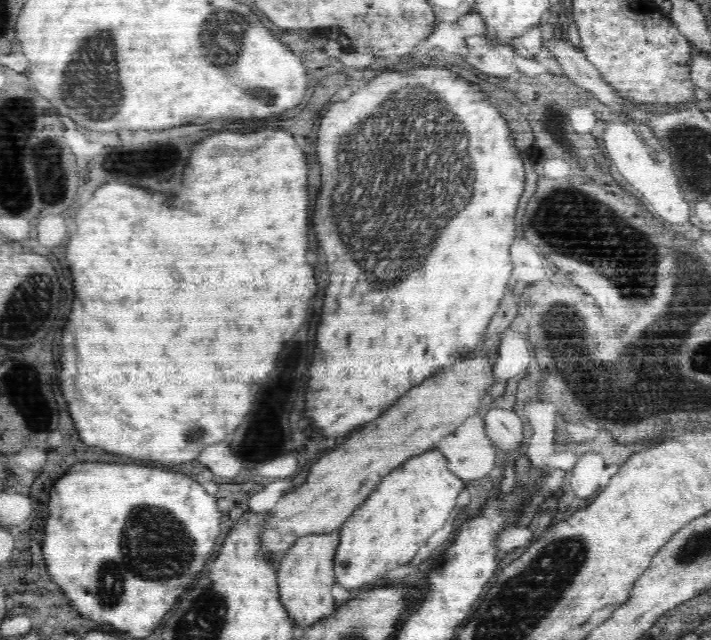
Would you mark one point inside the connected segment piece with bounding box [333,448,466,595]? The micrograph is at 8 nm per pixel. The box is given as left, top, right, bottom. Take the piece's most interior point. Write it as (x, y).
(387, 529)

